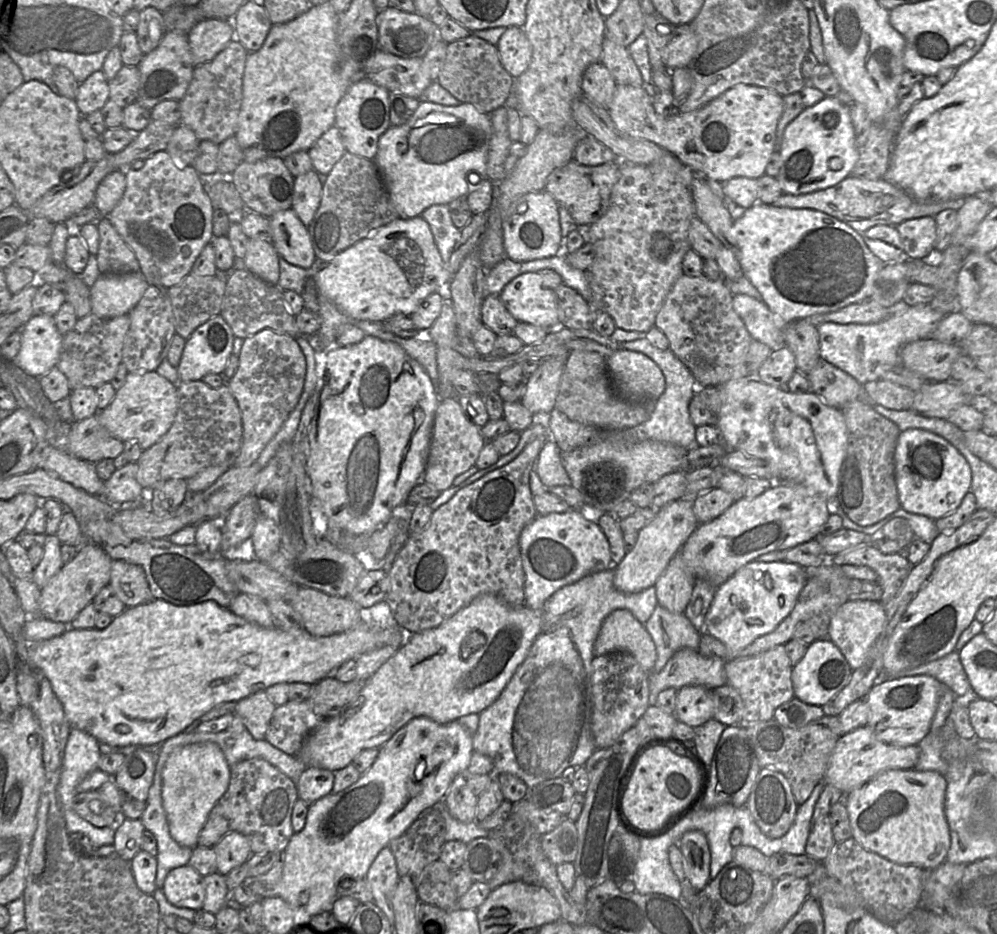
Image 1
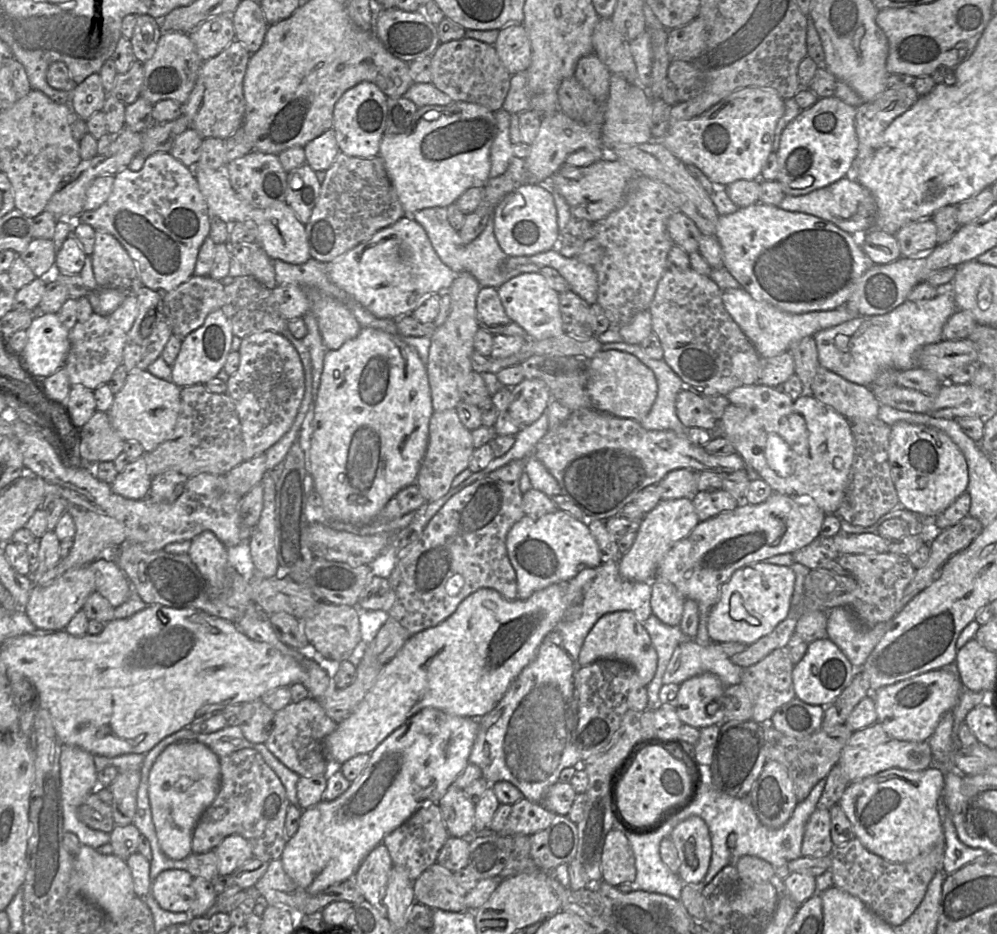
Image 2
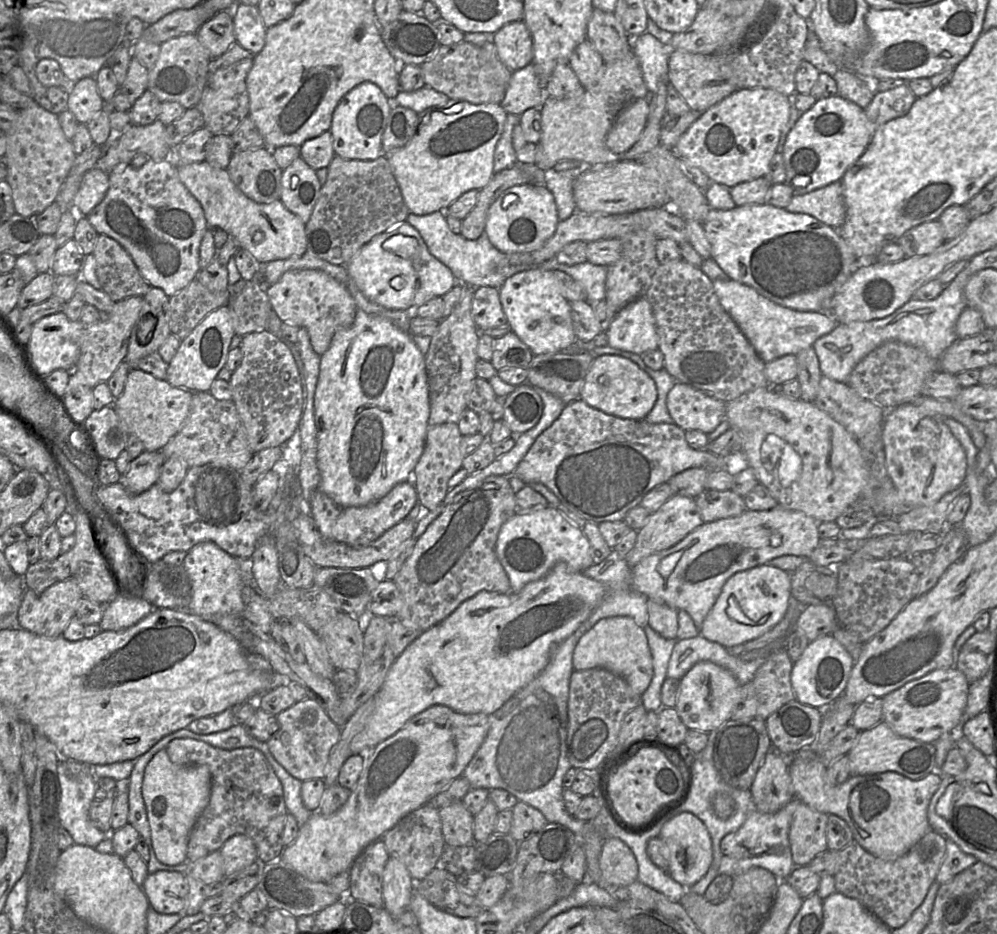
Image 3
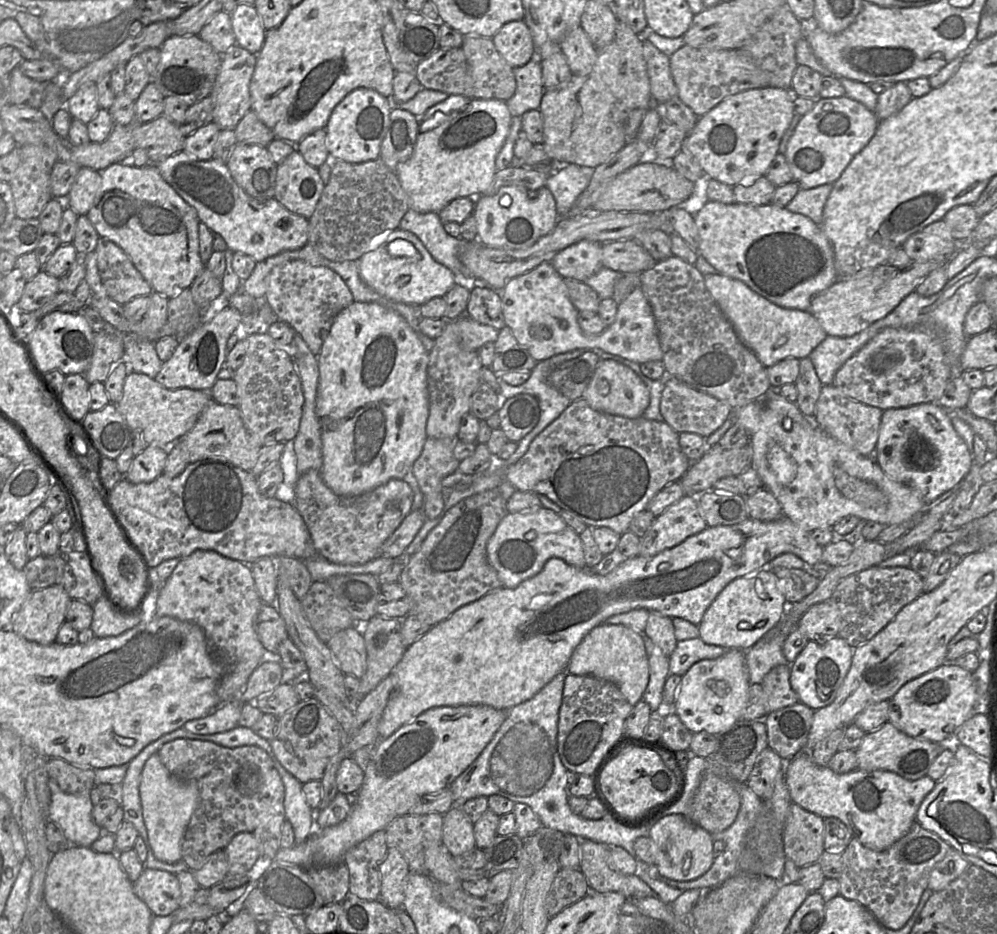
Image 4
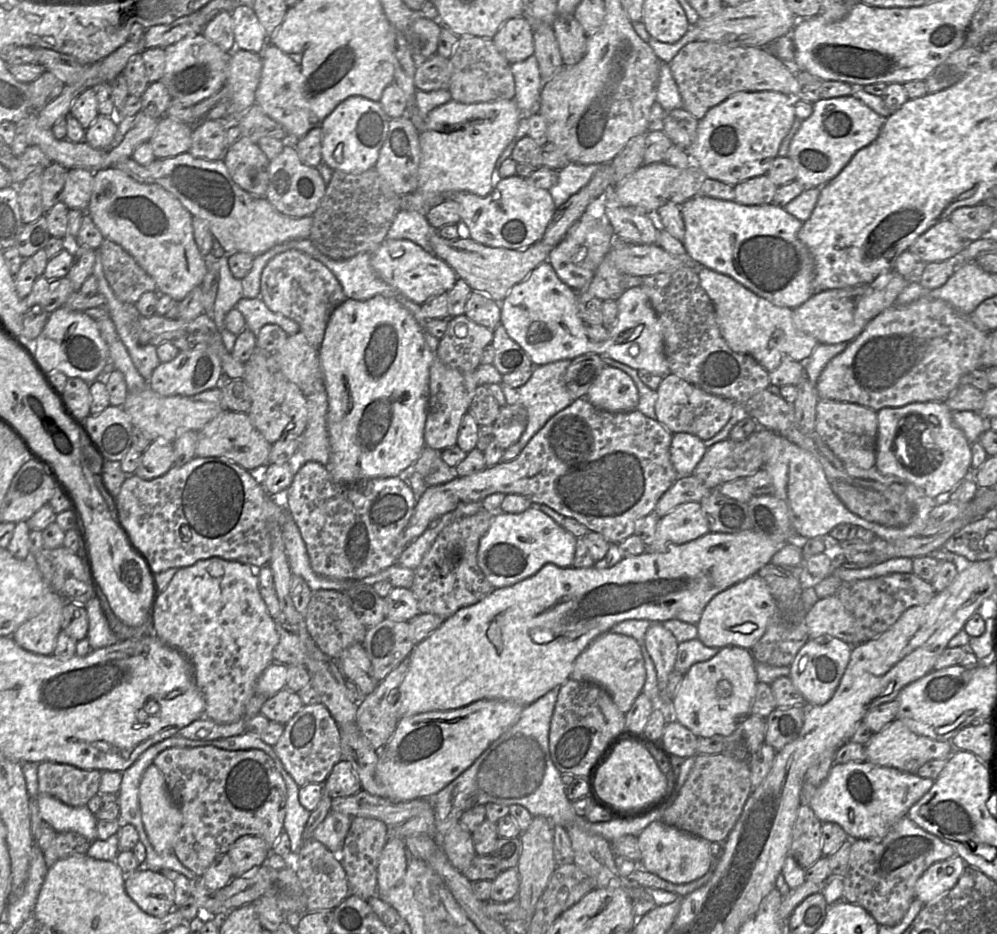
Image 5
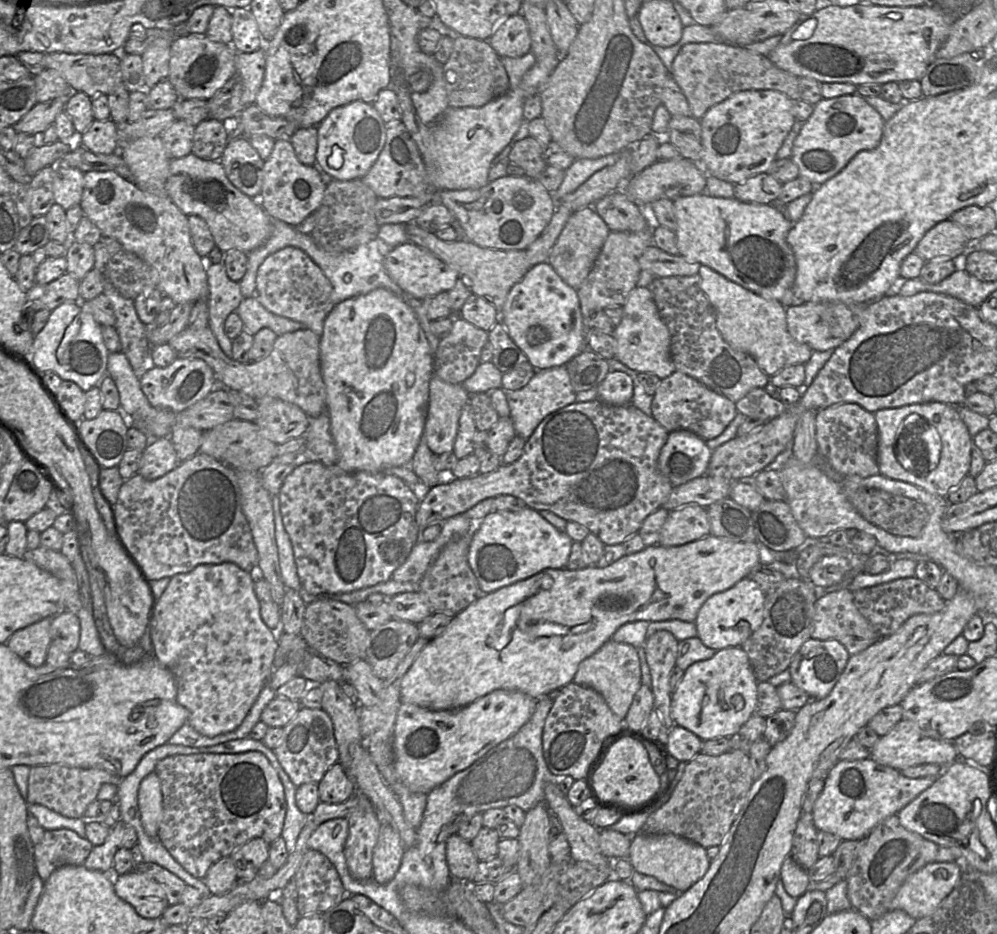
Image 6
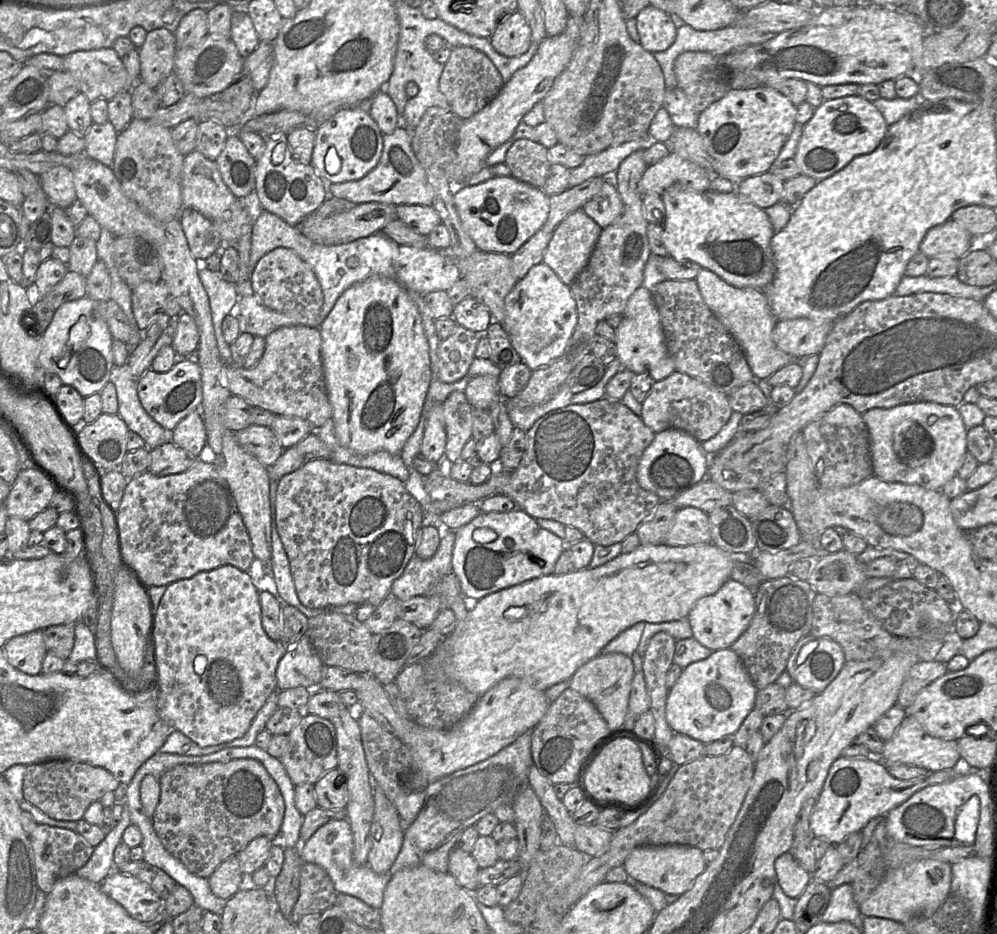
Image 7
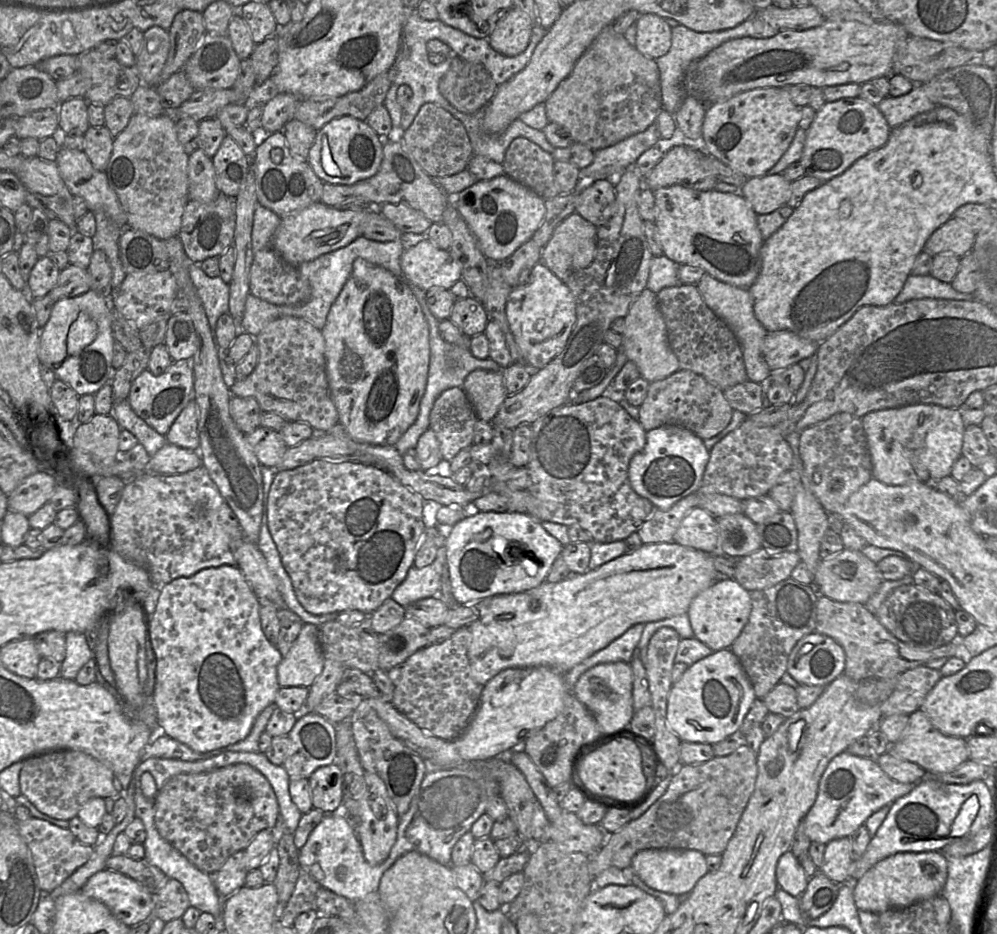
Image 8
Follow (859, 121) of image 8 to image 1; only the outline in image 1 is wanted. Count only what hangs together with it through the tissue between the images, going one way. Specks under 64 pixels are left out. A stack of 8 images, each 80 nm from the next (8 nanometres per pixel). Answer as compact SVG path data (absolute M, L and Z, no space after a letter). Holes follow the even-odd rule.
M825 96L817 104L805 108L785 128L780 154L780 170L776 178L784 194L801 195L824 190L850 176L859 152L849 105L843 104L837 96Z

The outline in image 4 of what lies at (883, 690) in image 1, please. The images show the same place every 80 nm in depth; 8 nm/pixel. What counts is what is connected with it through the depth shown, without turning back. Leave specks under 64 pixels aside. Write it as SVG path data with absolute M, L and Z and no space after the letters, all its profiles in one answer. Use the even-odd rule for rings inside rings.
M945 663L905 683L889 702L888 722L908 736L933 742L957 735L964 722L978 713L973 673L953 663Z

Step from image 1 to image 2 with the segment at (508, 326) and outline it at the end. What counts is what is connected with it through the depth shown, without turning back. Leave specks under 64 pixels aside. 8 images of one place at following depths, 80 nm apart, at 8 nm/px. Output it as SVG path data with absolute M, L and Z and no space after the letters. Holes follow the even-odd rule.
M481 287L476 298L476 317L480 329L492 335L501 335L511 323L507 316L498 290L494 287Z

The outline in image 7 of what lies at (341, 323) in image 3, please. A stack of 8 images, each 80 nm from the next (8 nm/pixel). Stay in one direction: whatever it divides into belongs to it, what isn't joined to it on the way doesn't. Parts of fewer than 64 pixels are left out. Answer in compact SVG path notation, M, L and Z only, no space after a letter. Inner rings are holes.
M276 248L258 261L250 275L250 291L257 295L265 306L287 315L318 314L323 305L322 288L313 269L288 248Z

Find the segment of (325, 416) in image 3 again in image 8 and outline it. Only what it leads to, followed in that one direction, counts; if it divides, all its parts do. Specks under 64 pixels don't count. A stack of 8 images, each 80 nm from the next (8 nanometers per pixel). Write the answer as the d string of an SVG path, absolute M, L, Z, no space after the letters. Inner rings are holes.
M358 257L320 330L325 340L326 376L339 424L360 443L395 446L415 422L424 395L430 361L429 328L421 306L405 279Z

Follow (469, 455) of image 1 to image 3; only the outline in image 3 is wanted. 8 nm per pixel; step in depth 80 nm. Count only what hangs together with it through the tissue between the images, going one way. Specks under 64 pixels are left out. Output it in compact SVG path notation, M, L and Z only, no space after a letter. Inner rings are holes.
M443 423L434 426L428 424L426 444L412 475L412 484L424 511L435 509L444 500L449 490L449 479L462 468L465 457L460 449L462 437L456 423Z

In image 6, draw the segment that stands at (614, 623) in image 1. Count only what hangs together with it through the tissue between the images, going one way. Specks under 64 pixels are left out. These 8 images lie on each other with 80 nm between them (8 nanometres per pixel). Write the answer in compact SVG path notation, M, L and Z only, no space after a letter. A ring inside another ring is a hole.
M610 639L598 651L579 664L572 682L598 692L613 714L623 721L635 693L641 686L640 660L637 648Z

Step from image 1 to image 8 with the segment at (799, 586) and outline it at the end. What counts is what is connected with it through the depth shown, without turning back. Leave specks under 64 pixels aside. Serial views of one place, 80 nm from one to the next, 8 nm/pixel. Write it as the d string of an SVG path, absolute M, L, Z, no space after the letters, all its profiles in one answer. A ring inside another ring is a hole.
M734 579L716 581L699 593L690 603L687 615L694 637L712 651L730 649L747 623L751 612L751 592Z

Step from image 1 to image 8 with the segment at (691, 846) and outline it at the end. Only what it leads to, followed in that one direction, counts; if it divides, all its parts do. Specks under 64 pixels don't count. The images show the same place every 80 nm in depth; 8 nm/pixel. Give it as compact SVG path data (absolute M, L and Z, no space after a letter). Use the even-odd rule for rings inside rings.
M678 849L639 851L633 857L630 868L650 888L675 896L689 894L708 872L705 855L696 850Z

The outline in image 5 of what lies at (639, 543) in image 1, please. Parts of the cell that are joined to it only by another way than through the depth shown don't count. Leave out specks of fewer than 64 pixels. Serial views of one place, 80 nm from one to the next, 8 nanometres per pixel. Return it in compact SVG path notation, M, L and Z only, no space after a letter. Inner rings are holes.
M686 502L660 518L654 541L647 547L647 550L663 552L671 546L697 539L709 531L709 523L701 503Z

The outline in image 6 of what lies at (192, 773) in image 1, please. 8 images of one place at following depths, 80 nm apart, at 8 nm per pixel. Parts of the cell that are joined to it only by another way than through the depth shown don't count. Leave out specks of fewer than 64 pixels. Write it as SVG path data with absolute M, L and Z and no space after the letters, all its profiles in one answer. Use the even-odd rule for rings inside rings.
M155 771L142 780L138 791L138 805L145 832L152 838L158 838L163 810L163 795L161 782Z

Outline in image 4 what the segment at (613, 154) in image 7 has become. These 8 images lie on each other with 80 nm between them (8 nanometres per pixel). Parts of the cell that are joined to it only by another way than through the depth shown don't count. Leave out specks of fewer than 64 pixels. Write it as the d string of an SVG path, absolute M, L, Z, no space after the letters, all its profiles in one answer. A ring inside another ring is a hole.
M568 164L557 174L550 174L547 188L551 191L556 202L556 209L561 217L567 216L574 202L586 189L594 168Z

